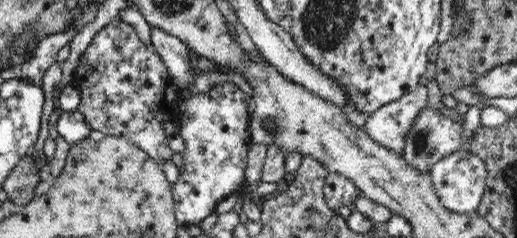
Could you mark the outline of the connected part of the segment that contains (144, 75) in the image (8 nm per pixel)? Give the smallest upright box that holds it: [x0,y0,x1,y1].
[71,17,180,168]

